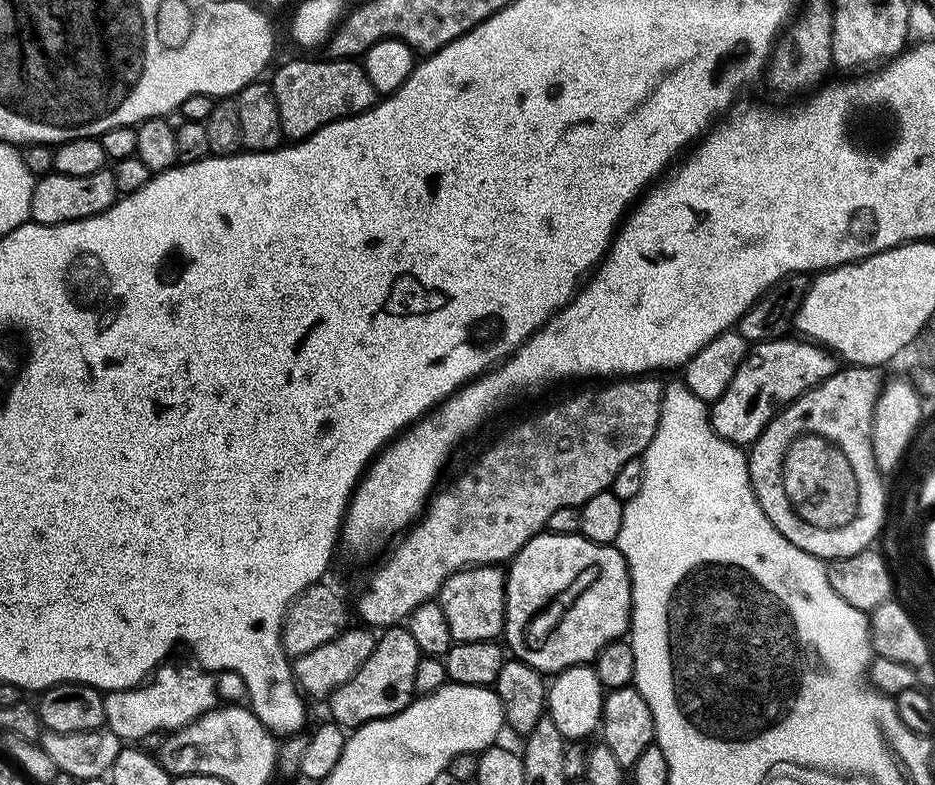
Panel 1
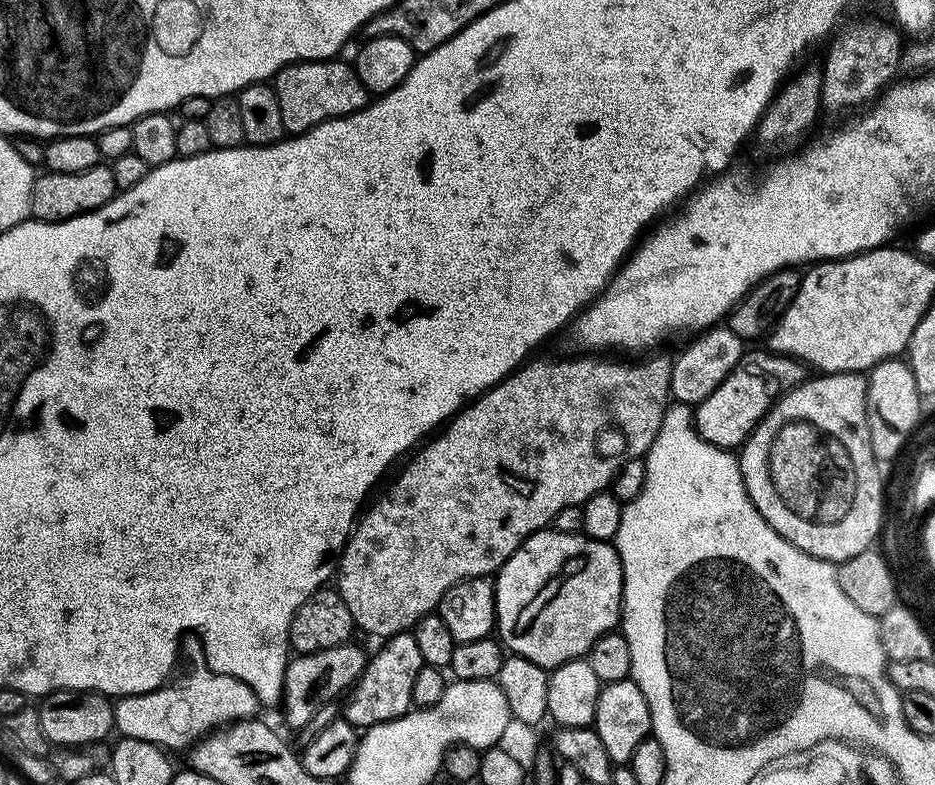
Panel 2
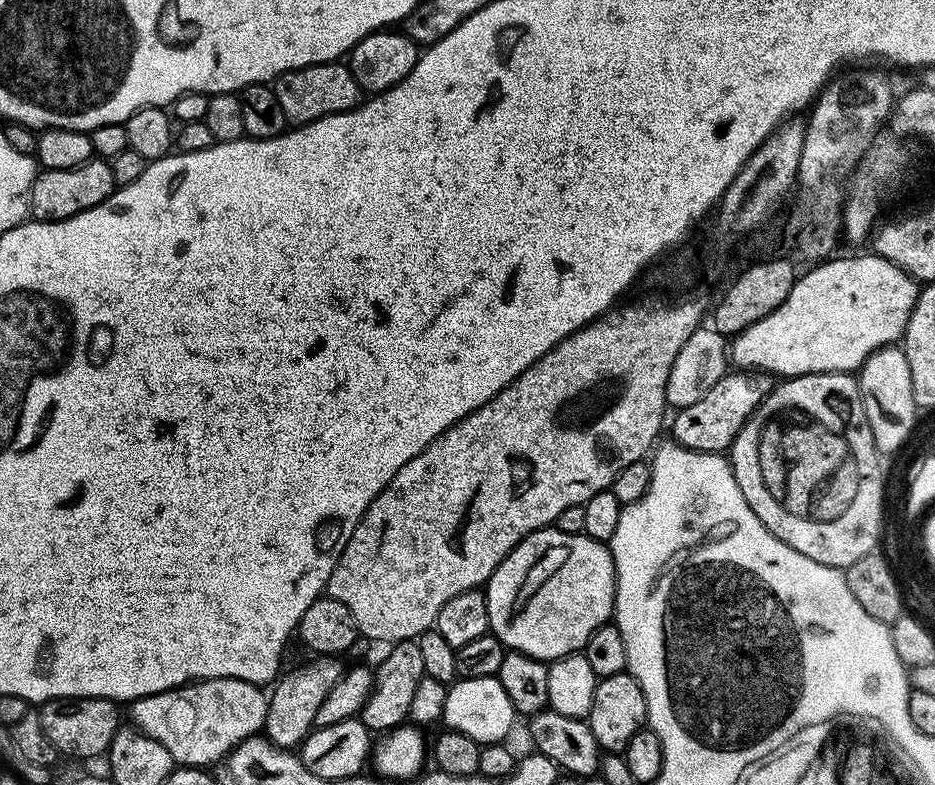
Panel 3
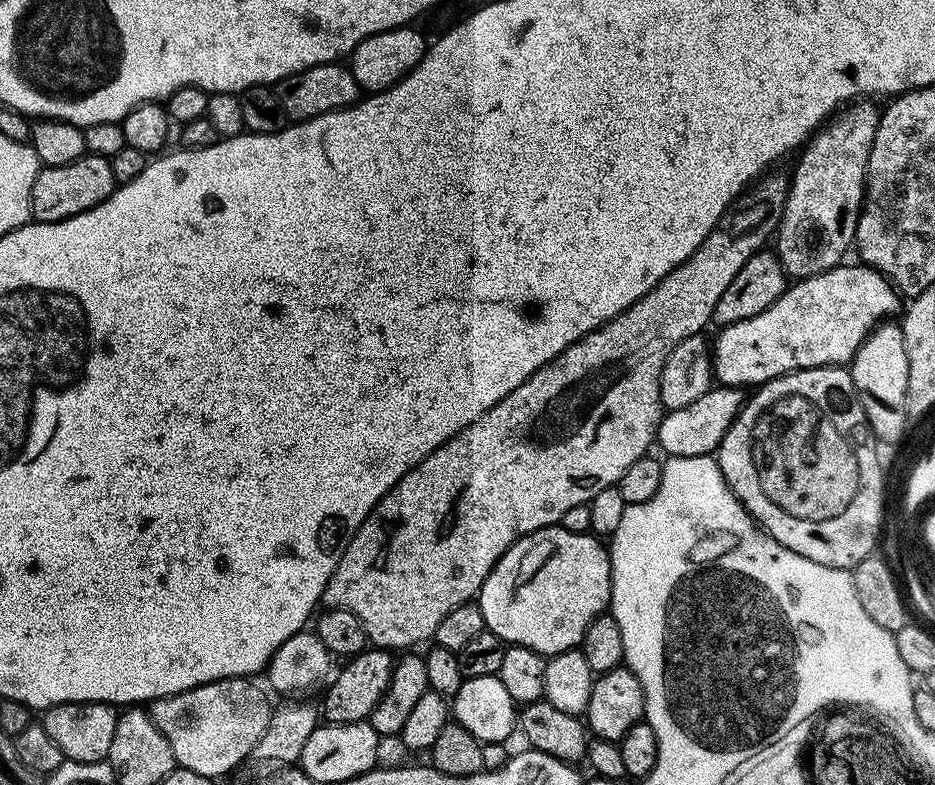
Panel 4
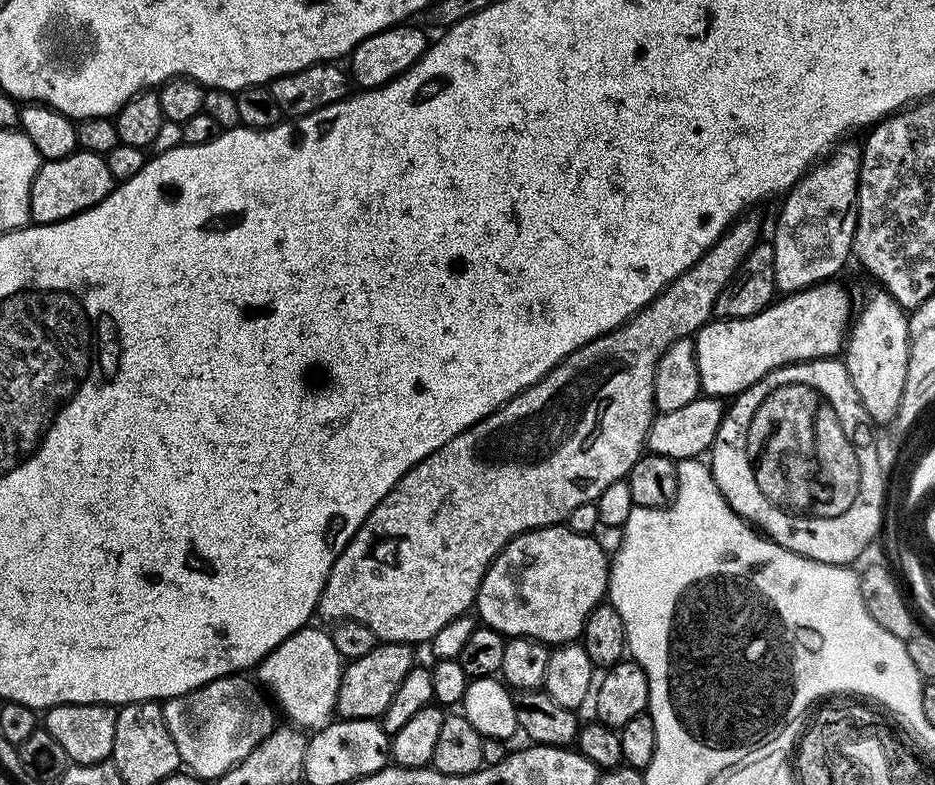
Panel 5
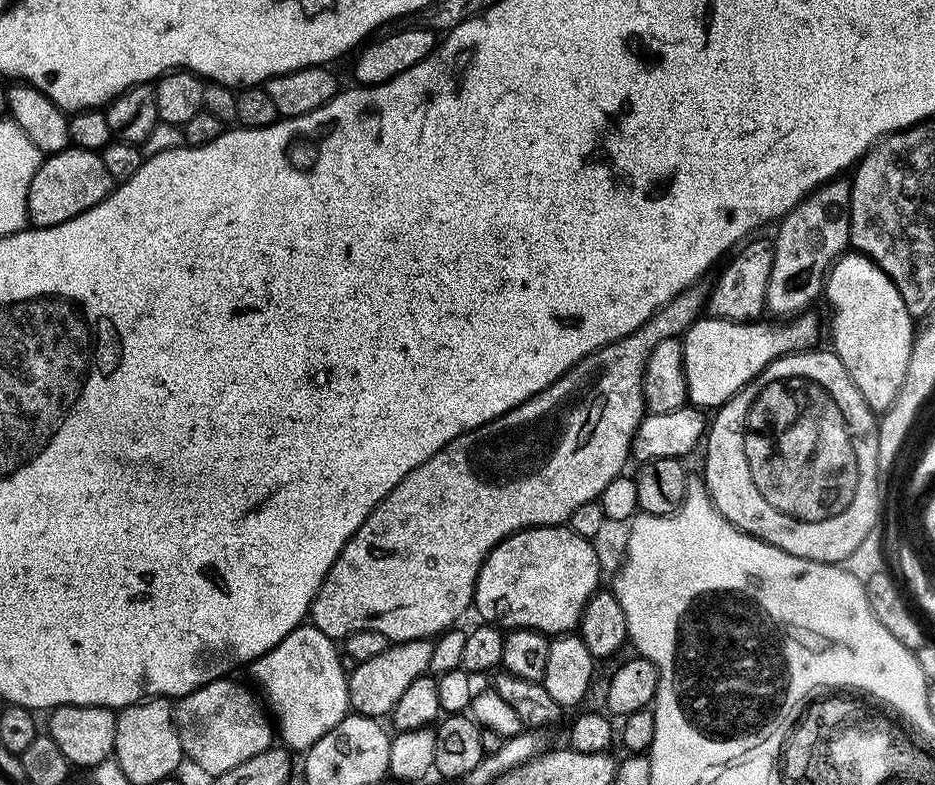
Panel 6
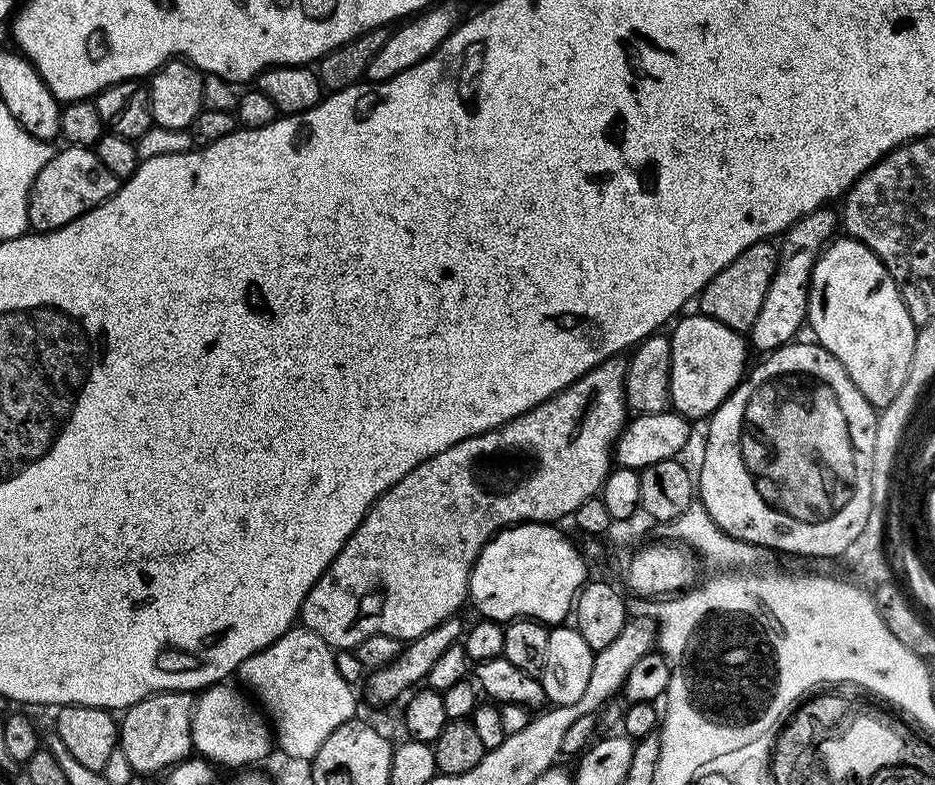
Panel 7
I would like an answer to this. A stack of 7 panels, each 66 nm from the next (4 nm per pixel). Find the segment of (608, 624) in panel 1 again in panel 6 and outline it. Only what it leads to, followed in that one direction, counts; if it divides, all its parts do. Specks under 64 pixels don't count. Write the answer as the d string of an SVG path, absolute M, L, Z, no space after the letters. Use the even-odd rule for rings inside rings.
M549 526L546 528L525 528L522 532L515 532L514 535L508 536L499 544L494 546L494 550L489 552L486 562L476 579L476 595L474 597L475 611L480 611L479 619L481 621L494 624L504 630L513 628L534 628L538 632L545 634L568 634L573 631L580 623L580 615L586 606L588 599L597 592L601 587L602 575L599 570L598 557L595 553L591 540L582 538L574 534L571 528L567 526Z

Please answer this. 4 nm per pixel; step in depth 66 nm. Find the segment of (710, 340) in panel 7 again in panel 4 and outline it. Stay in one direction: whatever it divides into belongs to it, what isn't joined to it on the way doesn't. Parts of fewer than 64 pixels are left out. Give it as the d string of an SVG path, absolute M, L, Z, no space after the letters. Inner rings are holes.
M845 262L838 268L831 268L806 280L796 280L780 295L778 302L746 322L725 324L714 336L712 344L712 371L721 385L743 389L744 384L759 386L776 376L785 376L787 372L797 372L807 368L830 368L844 366L855 358L862 342L873 328L887 321L896 311L899 313L902 296L891 280L883 272L868 267L863 262Z

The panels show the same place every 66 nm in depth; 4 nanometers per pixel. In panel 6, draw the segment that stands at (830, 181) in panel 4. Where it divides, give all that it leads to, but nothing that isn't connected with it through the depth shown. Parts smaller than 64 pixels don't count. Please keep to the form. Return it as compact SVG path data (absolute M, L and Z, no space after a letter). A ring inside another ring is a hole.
M837 178L815 188L794 210L779 221L774 235L774 270L770 270L770 283L766 285L765 309L776 318L799 316L821 299L824 278L832 265L850 248L850 194L851 183Z

